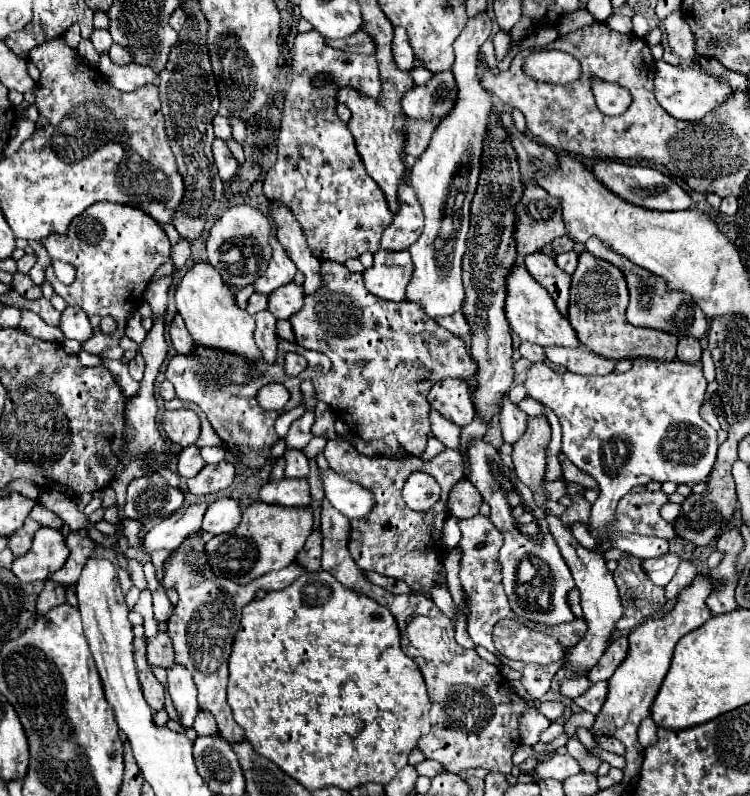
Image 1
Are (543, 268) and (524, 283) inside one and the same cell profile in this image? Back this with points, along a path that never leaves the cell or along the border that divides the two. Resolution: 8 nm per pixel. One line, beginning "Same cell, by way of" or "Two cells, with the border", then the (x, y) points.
Two cells, with the border (522, 261), (525, 269), (532, 275), (532, 278), (535, 278), (536, 282), (539, 282), (540, 286), (543, 286), (552, 297)

